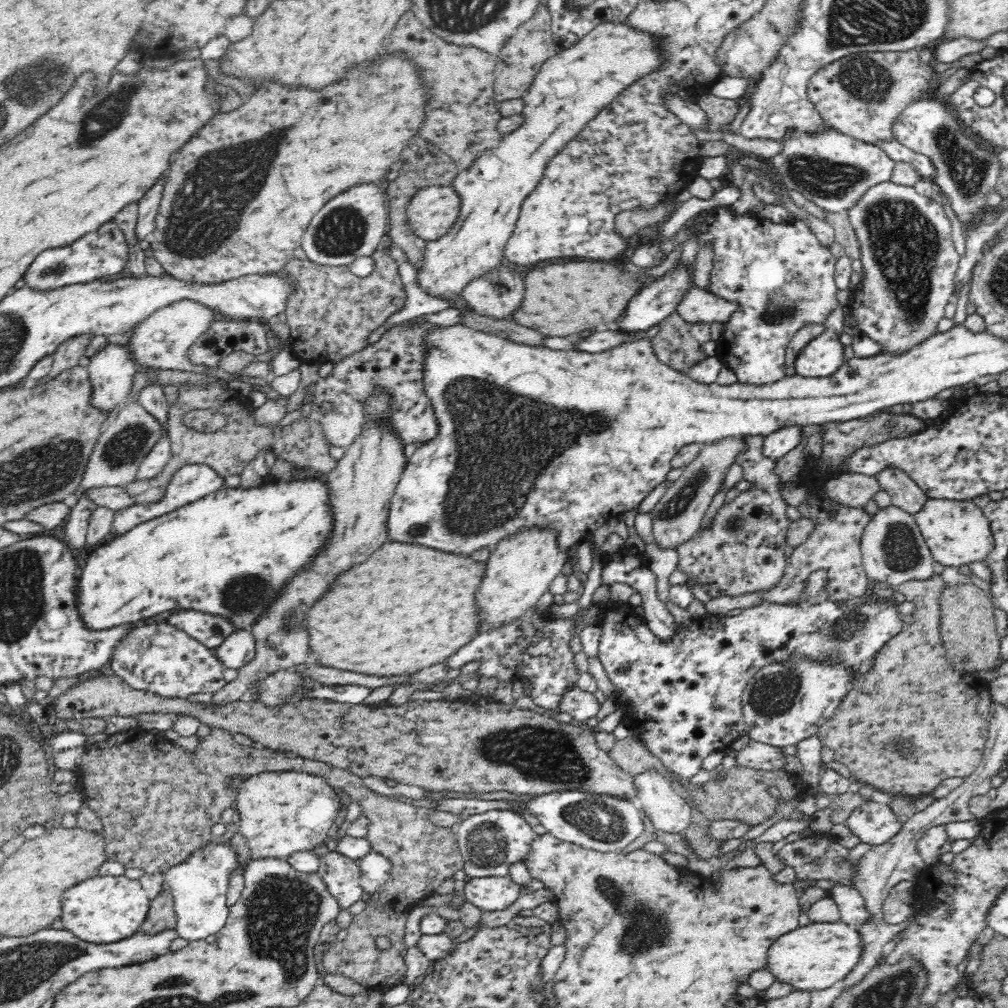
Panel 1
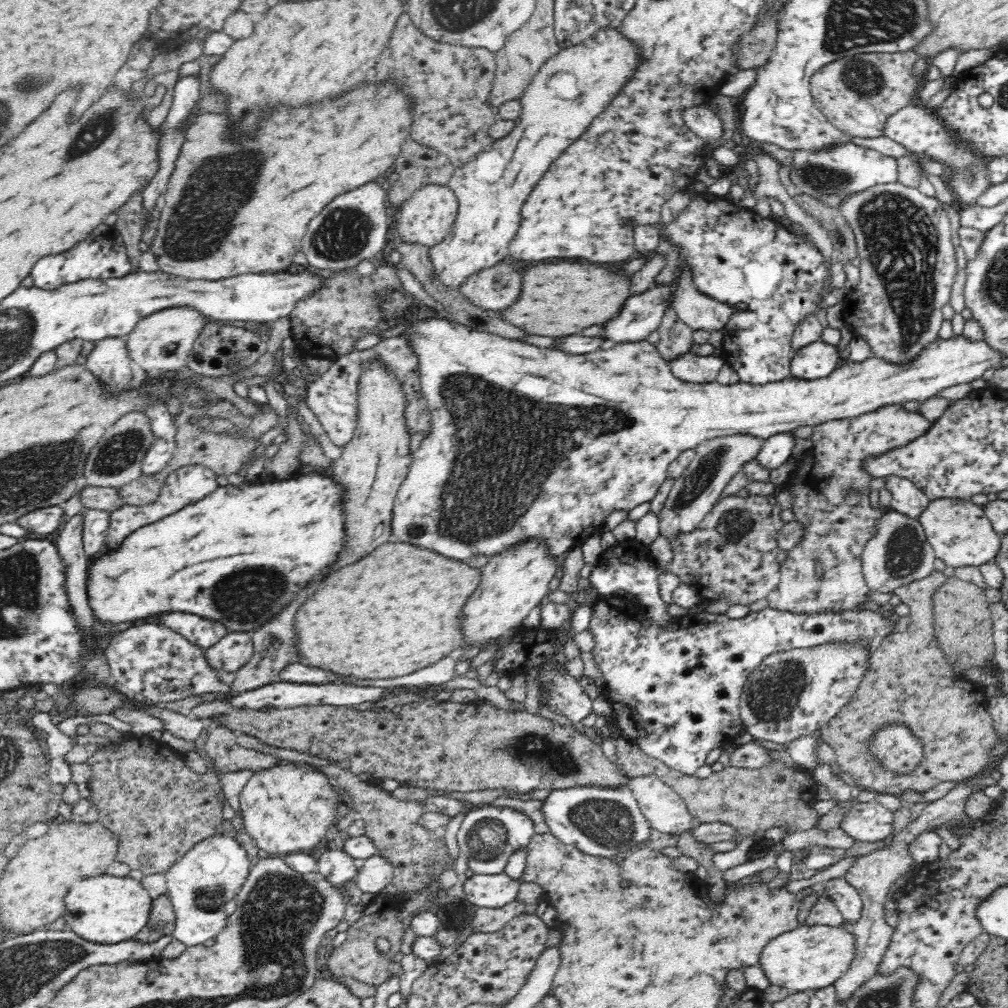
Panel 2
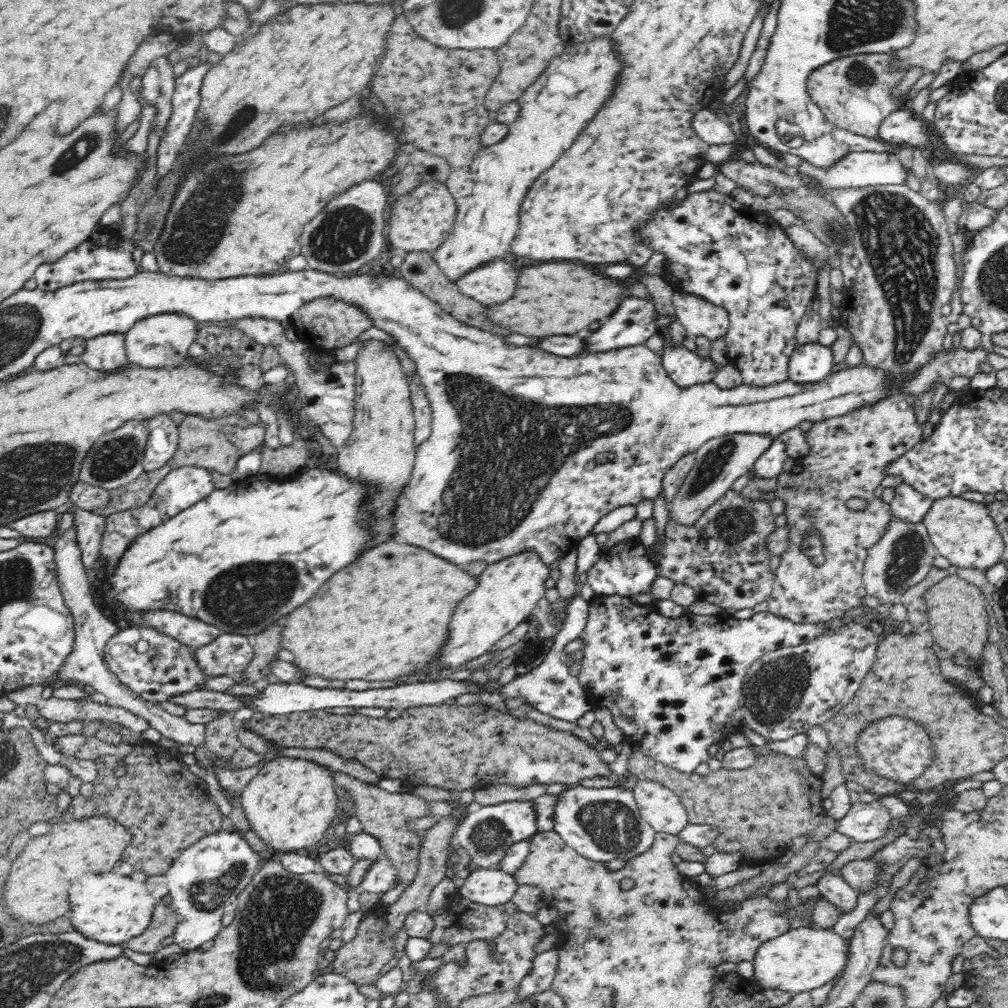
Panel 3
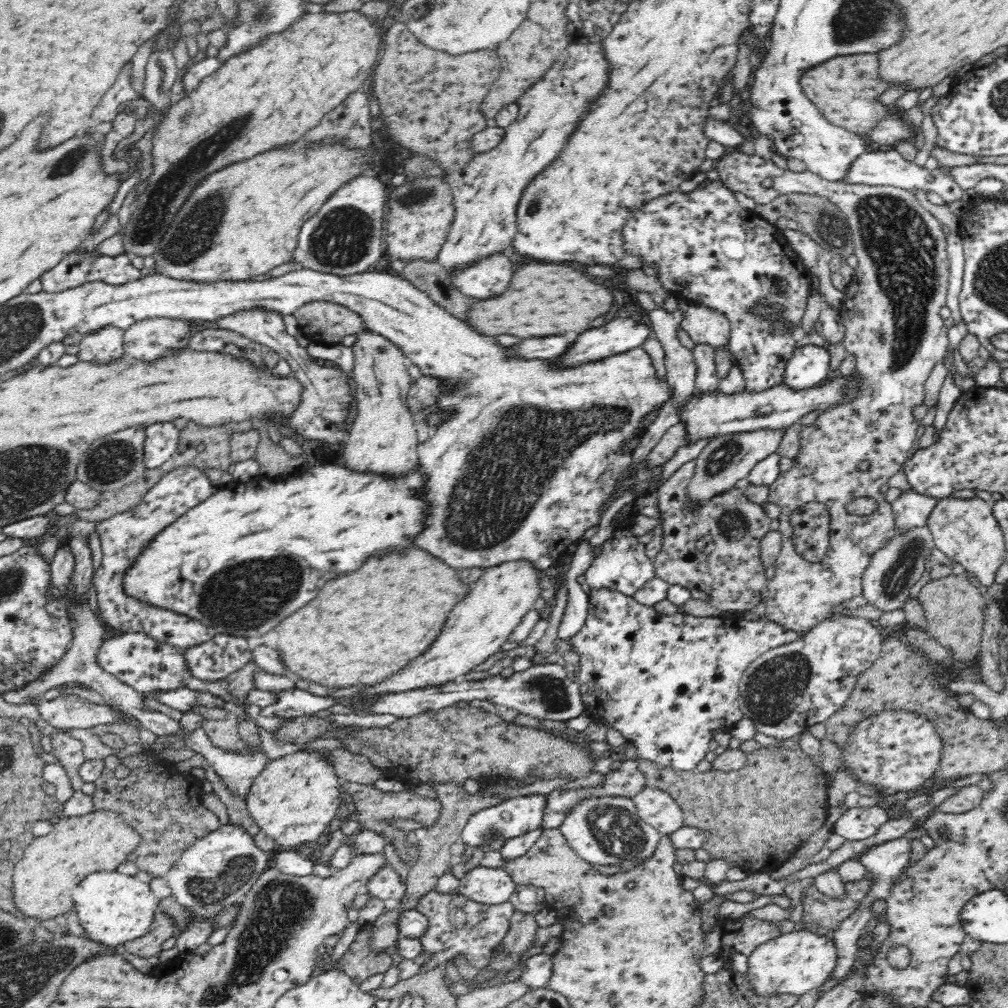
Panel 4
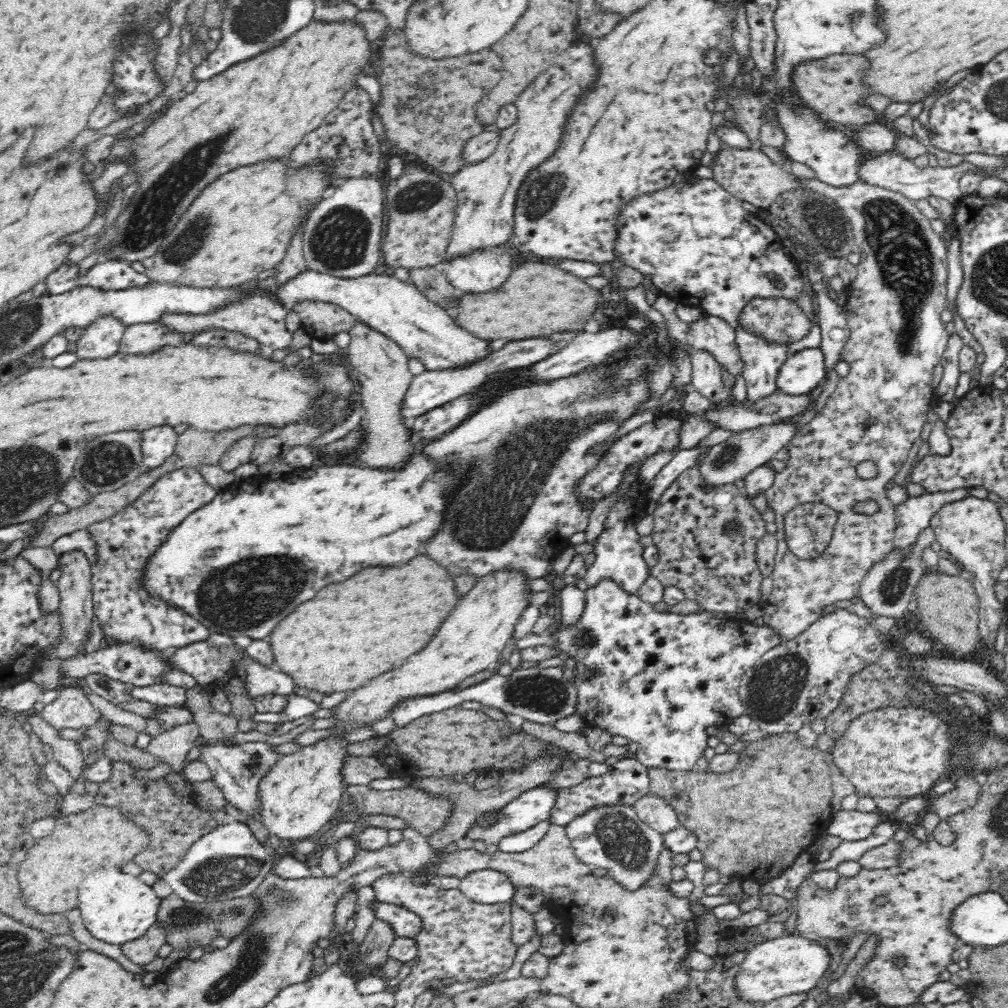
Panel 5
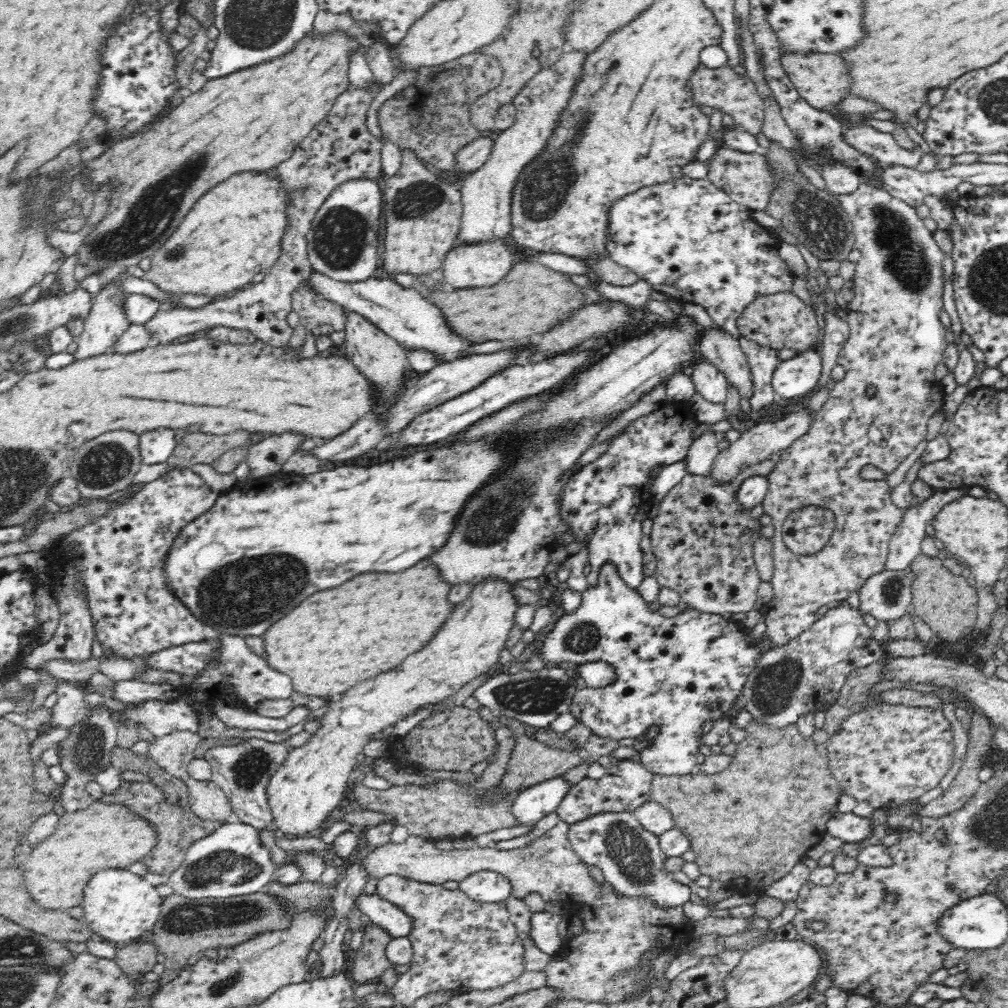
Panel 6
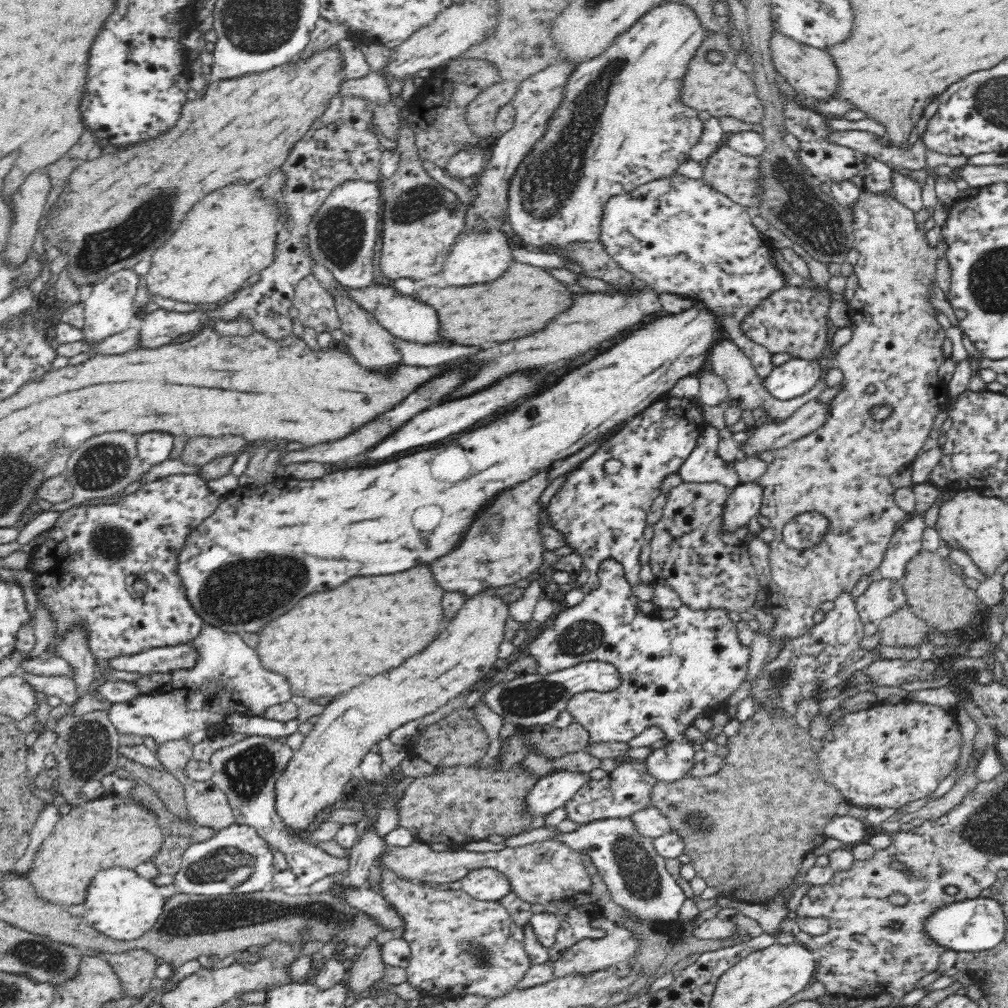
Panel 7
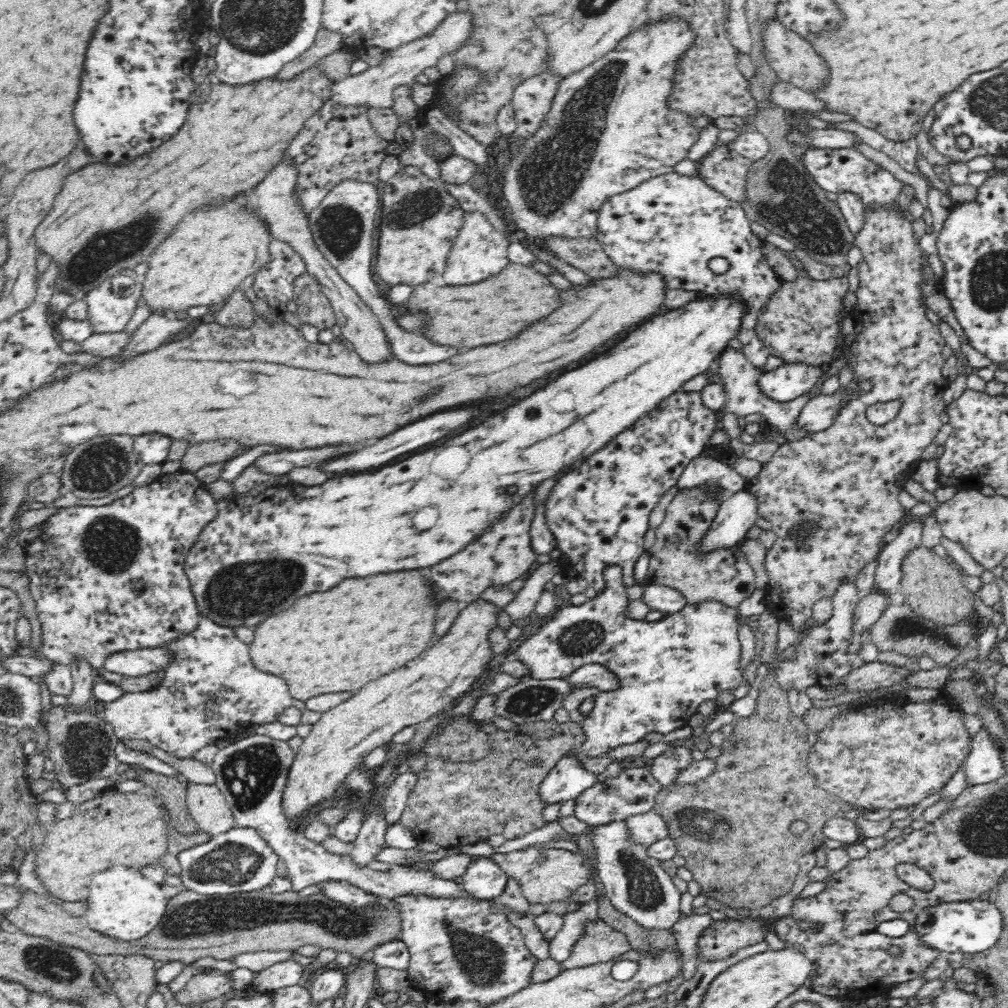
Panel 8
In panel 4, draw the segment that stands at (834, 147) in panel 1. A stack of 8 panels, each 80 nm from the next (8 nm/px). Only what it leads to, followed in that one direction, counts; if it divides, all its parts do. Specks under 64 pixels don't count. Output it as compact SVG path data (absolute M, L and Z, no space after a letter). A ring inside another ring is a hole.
M896 149L882 152L880 150L874 152L862 153L850 167L850 170L845 176L844 182L848 184L868 184L870 186L893 186L899 189L910 191L914 194L917 190L921 190L926 194L928 192L935 192L946 201L946 203L953 203L963 201L964 191L960 185L954 180L954 177L949 173L950 168L938 167L935 169L928 169L920 167L914 163L906 160Z

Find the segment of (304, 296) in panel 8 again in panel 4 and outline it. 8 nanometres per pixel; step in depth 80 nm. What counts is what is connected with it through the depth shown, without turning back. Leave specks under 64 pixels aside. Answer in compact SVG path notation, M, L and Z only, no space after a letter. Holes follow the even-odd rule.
M307 302L294 312L299 328L310 342L338 344L349 334L364 330L360 315L333 302Z

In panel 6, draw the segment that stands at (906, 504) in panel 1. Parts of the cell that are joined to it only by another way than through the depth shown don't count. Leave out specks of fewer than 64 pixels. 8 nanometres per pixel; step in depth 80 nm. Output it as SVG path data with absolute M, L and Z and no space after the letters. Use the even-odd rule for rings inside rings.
M963 489L936 490L924 502L916 503L904 510L902 522L890 539L890 547L885 570L900 572L906 570L921 554L921 543L926 536L926 526L942 507L966 494Z

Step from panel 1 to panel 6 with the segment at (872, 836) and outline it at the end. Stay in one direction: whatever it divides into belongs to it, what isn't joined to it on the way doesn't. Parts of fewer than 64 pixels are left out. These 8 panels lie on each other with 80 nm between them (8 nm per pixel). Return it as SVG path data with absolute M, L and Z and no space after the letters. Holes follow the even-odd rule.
M836 812L825 827L826 834L845 843L857 843L868 838L874 829L871 817L860 817L852 812Z

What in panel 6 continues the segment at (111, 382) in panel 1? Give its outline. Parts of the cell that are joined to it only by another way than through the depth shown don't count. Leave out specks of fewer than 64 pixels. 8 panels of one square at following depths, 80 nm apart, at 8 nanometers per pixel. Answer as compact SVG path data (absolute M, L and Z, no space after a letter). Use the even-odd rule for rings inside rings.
M108 281L96 294L91 295L90 312L84 318L83 331L76 338L78 348L73 354L74 361L110 352L110 348L115 344L115 341L130 326L131 323L124 310L124 301L128 292L122 290L118 284L120 284L119 281Z

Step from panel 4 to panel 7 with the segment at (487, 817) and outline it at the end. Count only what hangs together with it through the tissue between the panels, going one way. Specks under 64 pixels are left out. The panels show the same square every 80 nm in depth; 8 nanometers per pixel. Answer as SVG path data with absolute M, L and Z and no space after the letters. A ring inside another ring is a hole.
M565 768L554 770L543 776L533 786L527 796L529 812L540 816L565 806L583 784L590 782L588 772L570 772Z

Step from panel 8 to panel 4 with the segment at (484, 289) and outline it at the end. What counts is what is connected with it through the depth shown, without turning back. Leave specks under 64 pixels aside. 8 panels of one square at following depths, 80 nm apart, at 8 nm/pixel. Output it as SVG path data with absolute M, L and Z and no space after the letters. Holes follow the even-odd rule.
M528 264L514 272L510 288L494 298L476 300L466 312L466 324L480 334L510 334L518 338L554 336L568 330L584 332L588 322L604 314L612 304L612 296L600 284L590 282L584 274L568 266Z

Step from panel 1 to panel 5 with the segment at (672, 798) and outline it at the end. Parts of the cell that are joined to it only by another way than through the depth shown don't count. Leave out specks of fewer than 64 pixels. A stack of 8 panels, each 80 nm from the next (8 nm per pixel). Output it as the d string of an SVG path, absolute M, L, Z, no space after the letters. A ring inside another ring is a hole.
M652 792L634 803L633 807L640 820L661 835L679 828L674 807L666 804L666 800Z

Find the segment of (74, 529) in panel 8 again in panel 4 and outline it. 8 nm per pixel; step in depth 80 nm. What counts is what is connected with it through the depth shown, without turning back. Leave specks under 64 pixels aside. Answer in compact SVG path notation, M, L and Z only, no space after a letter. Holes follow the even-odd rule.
M190 465L178 467L158 480L134 508L94 523L93 530L102 543L102 566L93 575L93 584L96 588L98 615L111 635L144 633L160 644L170 644L182 650L202 644L216 633L194 618L174 613L172 610L146 605L142 600L124 591L126 572L136 564L136 560L150 546L152 539L170 526L170 523L210 498L215 492L216 487L202 469Z

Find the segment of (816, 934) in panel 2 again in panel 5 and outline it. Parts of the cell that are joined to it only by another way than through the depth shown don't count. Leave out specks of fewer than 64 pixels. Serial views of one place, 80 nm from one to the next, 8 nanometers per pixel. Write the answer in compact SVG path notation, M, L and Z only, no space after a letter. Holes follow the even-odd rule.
M782 936L757 942L739 964L734 974L734 989L746 1003L762 1003L792 994L807 993L818 984L830 964L830 954L822 943L802 936Z

